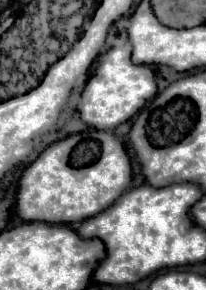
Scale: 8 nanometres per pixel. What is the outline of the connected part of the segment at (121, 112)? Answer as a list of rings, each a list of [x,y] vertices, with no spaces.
[[[124,44],[120,48],[110,48],[94,68],[94,74],[84,86],[80,96],[80,120],[96,130],[114,130],[118,124],[130,120],[150,98],[156,96],[154,72],[148,66],[136,66],[130,62],[132,46]]]

